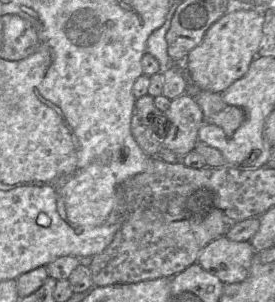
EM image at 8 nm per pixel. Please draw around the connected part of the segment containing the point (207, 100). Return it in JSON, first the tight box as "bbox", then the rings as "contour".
{"bbox":[187,80,247,134],"contour":[[[187,80],[187,93],[200,106],[204,123],[217,125],[226,134],[235,132],[247,119],[244,109],[224,102],[222,93],[201,90],[191,80]]]}

